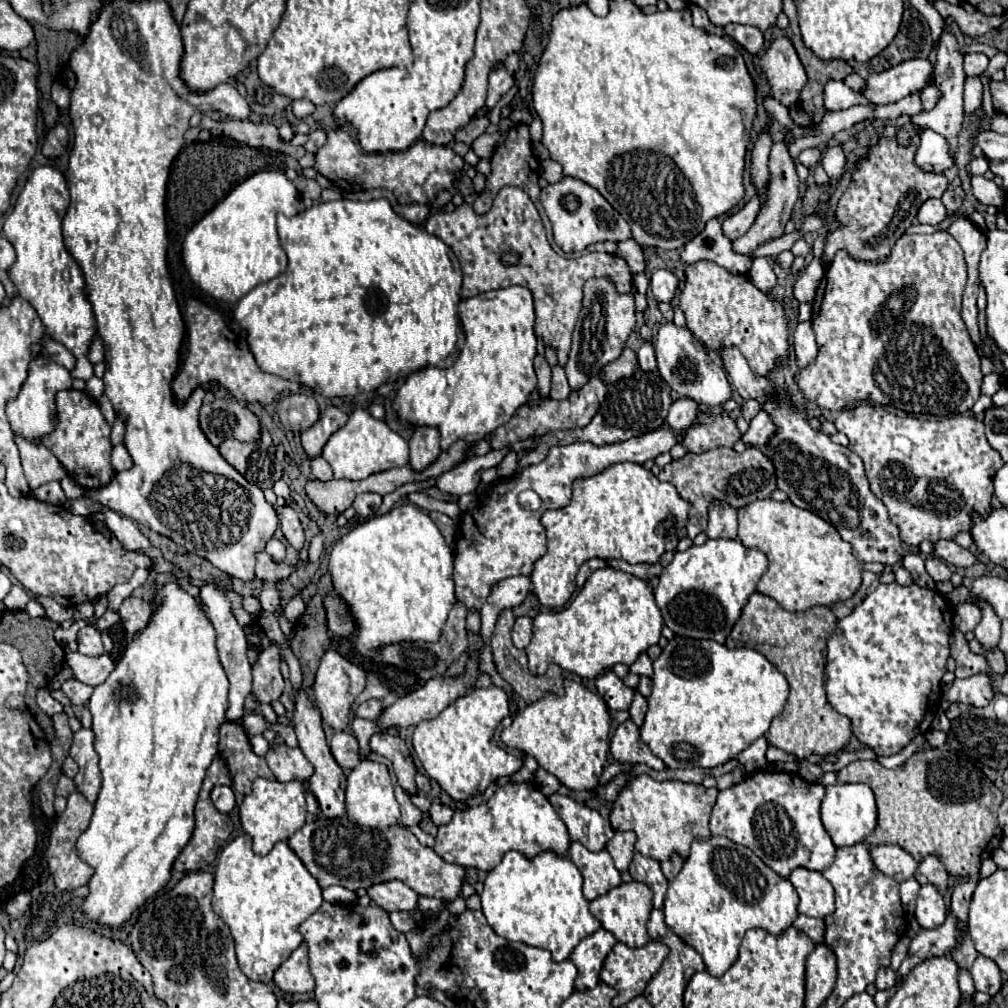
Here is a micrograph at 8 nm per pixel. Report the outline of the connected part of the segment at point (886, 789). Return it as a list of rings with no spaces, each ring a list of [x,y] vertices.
[[[929,748],[929,750],[915,752],[903,766],[895,770],[887,770],[879,762],[855,760],[837,772],[837,780],[863,782],[873,790],[877,800],[877,810],[879,810],[879,822],[877,822],[877,830],[867,838],[871,846],[897,844],[903,850],[907,850],[917,862],[921,862],[929,854],[935,854],[945,864],[949,874],[967,880],[977,880],[981,856],[985,854],[989,856],[1001,844],[1003,832],[997,824],[997,808],[1003,802],[1001,790],[995,788],[995,784],[975,764],[971,762],[963,764],[949,750]]]

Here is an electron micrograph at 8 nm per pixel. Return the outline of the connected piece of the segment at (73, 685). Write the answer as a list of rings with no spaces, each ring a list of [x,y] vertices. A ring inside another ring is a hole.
[[[75,678],[67,680],[67,682],[61,686],[61,690],[69,696],[71,704],[87,704],[87,700],[89,700],[89,696],[91,696],[91,692],[93,692],[91,686],[87,686],[87,684],[83,684],[83,682],[75,680]]]

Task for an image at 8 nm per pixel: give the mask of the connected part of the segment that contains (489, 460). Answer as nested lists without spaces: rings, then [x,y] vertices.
[[[505,446],[501,450],[491,450],[491,452],[487,452],[485,456],[479,456],[479,458],[465,460],[463,464],[455,466],[453,470],[441,474],[437,478],[437,488],[441,492],[455,494],[455,496],[473,494],[477,490],[479,482],[481,482],[481,474],[487,468],[499,466],[501,460],[507,456],[507,452],[509,452],[509,446]]]

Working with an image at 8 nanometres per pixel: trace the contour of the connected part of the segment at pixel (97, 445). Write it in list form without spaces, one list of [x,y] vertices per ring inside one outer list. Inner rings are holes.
[[[59,390],[55,396],[55,428],[51,434],[41,438],[41,444],[47,446],[57,460],[65,466],[67,474],[75,478],[75,482],[83,488],[99,488],[111,482],[115,476],[111,468],[111,442],[109,432],[111,426],[105,422],[97,402],[85,392],[77,390]]]

